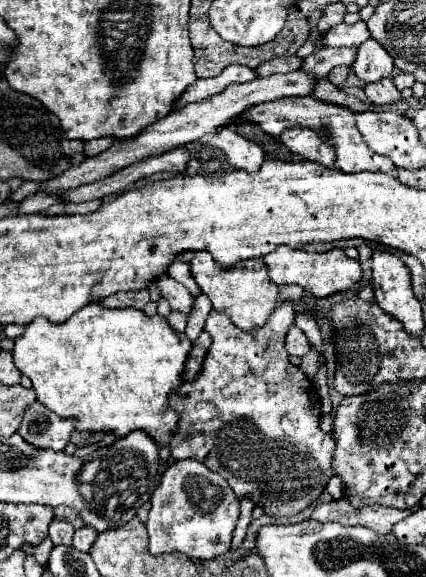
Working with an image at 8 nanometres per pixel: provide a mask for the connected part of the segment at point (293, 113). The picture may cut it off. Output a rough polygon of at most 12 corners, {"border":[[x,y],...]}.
{"border":[[314,97],[260,103],[238,117],[278,137],[298,123],[326,125],[344,173],[398,177],[356,129],[354,113]]}

